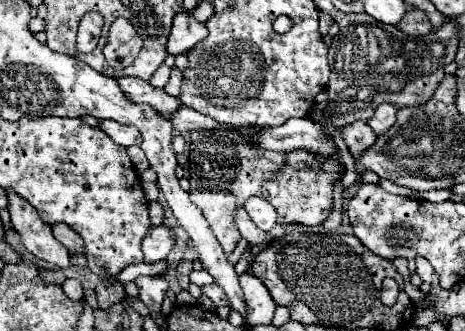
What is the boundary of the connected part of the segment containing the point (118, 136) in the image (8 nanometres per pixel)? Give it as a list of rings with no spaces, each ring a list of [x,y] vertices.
[[[101,121],[99,125],[117,145],[123,147],[131,147],[131,145],[141,145],[141,135],[137,133],[137,129],[121,125],[117,121]]]

